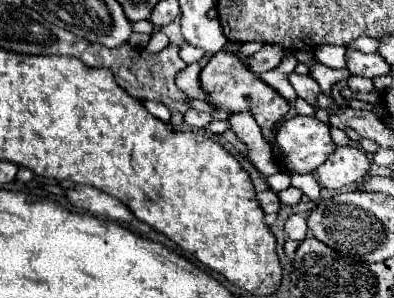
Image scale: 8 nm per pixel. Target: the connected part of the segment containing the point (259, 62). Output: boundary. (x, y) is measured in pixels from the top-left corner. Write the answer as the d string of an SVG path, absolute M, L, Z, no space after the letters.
M264 44L262 50L254 52L252 56L246 58L246 66L254 72L254 74L262 74L262 72L268 72L272 68L276 68L282 58L284 58L284 48L278 46L278 44Z

